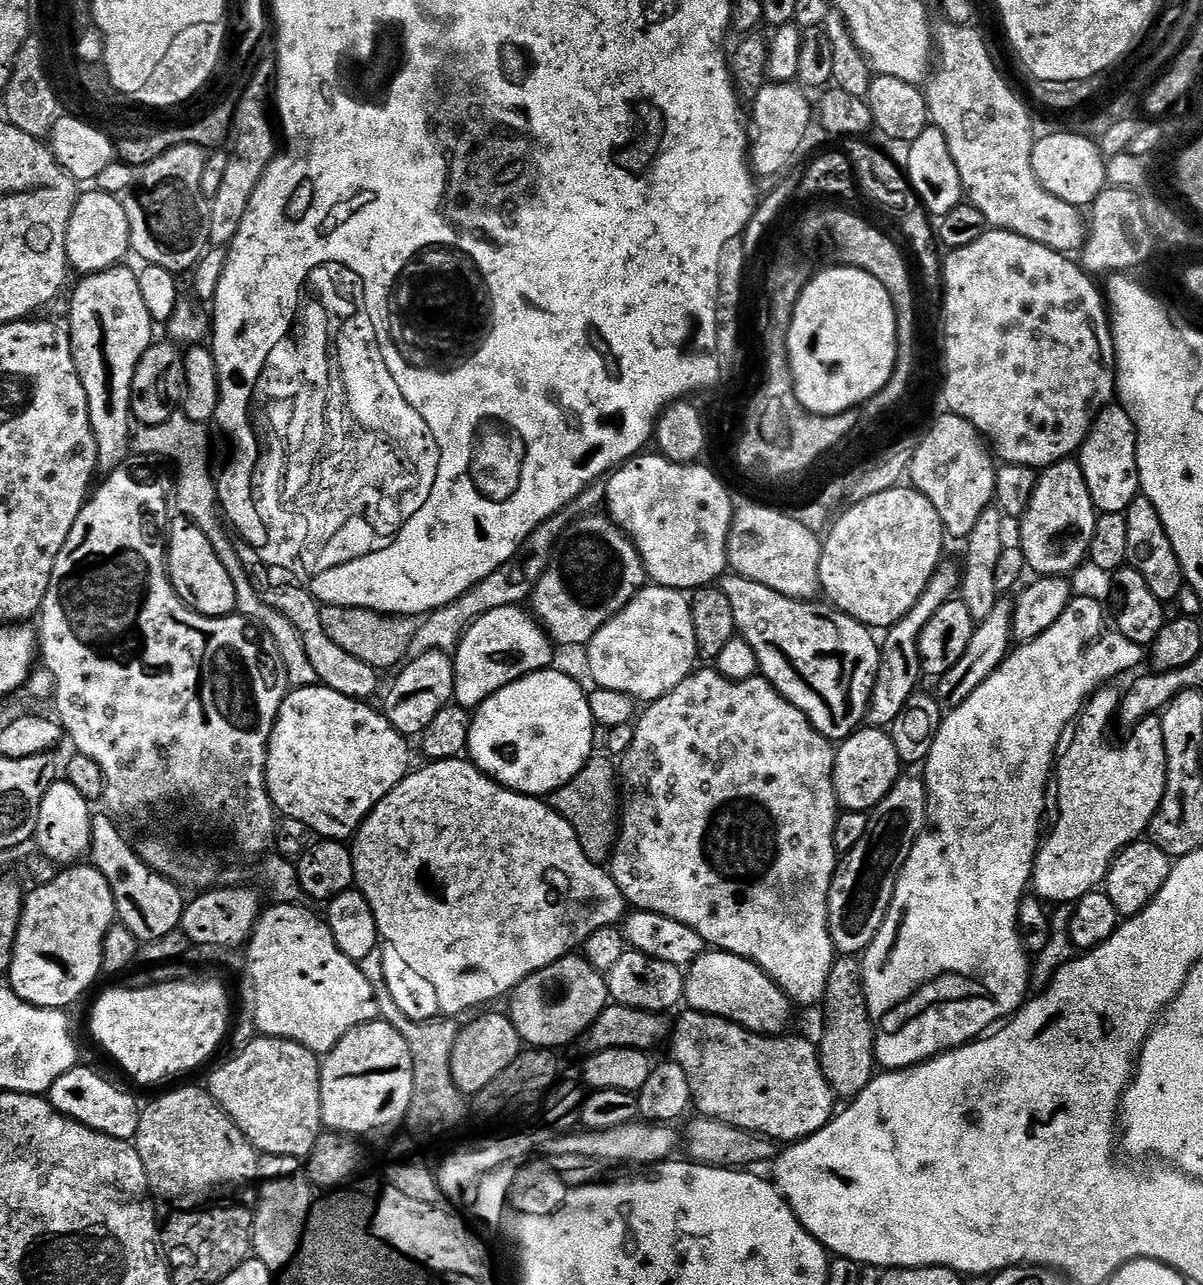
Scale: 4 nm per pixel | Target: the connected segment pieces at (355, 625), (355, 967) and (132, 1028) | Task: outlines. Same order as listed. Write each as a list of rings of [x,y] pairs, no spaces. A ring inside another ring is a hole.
[[[328,605],[322,608],[321,616],[326,632],[338,646],[352,656],[356,656],[358,660],[372,665],[379,672],[386,672],[390,668],[397,669],[411,655],[413,644],[425,621],[423,617],[417,616],[390,616],[362,607],[330,607]]]
[[[279,903],[275,904],[270,910],[265,909],[261,913],[260,919],[257,921],[256,929],[249,940],[246,950],[248,957],[248,971],[254,979],[254,985],[257,991],[256,1005],[256,1027],[261,1035],[274,1036],[276,1039],[294,1040],[306,1046],[310,1051],[319,1056],[327,1055],[332,1052],[334,1046],[338,1044],[352,1029],[356,1029],[358,1025],[368,1024],[370,1021],[377,1020],[381,1017],[382,1008],[376,994],[376,988],[373,982],[366,976],[362,967],[357,961],[350,959],[346,953],[337,945],[334,940],[334,934],[328,922],[320,915],[320,917],[308,908],[304,908],[299,903]]]
[[[172,980],[169,984],[152,984],[149,988],[112,988],[104,992],[96,1000],[92,1008],[92,1036],[137,1080],[140,1084],[160,1084],[171,1076],[180,1076],[183,1072],[192,1072],[200,1068],[220,1048],[224,1039],[229,1039],[230,1025],[234,1020],[232,1004],[228,1001],[228,992],[216,980]]]

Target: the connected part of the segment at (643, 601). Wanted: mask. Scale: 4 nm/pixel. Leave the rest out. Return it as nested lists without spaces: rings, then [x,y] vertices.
[[[645,586],[587,645],[588,668],[596,679],[595,687],[621,691],[638,702],[651,702],[670,694],[693,675],[701,651],[692,602],[687,591]]]

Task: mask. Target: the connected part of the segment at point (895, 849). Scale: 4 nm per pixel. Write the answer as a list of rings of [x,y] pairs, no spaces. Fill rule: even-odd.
[[[907,776],[897,780],[890,794],[886,794],[879,813],[881,816],[875,817],[865,840],[858,842],[843,857],[836,880],[832,883],[828,915],[832,939],[841,953],[860,954],[871,948],[874,938],[888,921],[892,899],[896,897],[896,885],[912,859],[916,843],[929,827],[930,793],[927,783],[921,777],[919,780],[916,776]]]

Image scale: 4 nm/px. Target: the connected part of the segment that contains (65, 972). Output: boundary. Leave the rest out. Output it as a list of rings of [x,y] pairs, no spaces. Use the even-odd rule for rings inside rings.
[[[65,867],[49,884],[44,884],[33,892],[31,889],[24,901],[24,913],[20,915],[20,929],[15,937],[10,987],[23,1000],[39,1008],[71,1009],[71,1004],[82,999],[91,990],[92,983],[104,972],[104,943],[106,934],[118,920],[118,897],[112,883],[99,867],[82,867]]]

